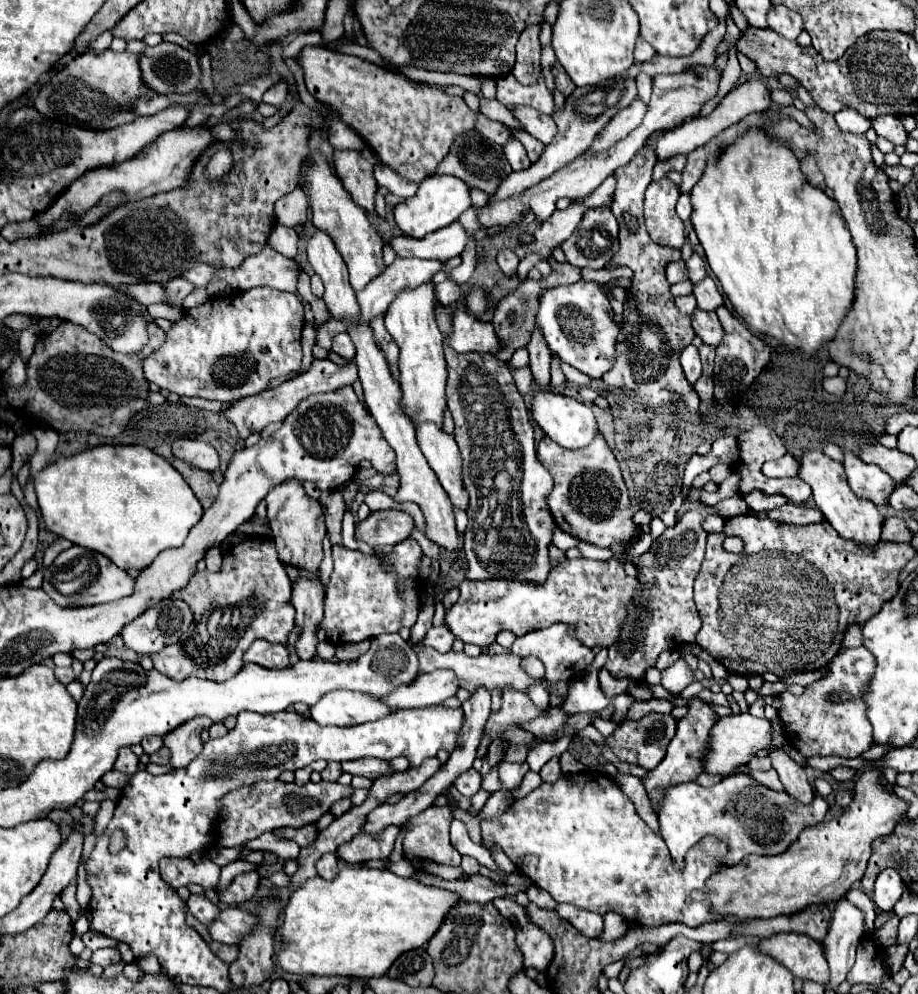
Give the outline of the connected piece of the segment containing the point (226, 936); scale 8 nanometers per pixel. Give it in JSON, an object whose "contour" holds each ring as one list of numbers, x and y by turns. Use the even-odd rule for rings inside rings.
{"contour":[[225,905,221,909,219,917,207,925,207,931,213,941,237,945,251,931,253,923,255,923,255,917,249,911,245,911,241,907]]}

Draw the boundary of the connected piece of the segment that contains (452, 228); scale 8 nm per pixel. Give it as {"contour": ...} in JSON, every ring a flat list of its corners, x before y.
{"contour":[[455,221,439,229,437,233,423,237,421,241,403,235,403,237,391,239,391,245,399,257,421,257,421,259,447,261,455,255,461,255,469,239,473,237,465,231,465,227,459,221]]}

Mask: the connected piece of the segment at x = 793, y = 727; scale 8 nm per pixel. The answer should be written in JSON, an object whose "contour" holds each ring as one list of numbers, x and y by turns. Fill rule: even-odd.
{"contour":[[853,647,839,651,831,663,829,671,823,679,805,687,801,695,793,695,791,691,779,693,781,709,779,719,785,727,785,735,803,757,859,757,863,751,871,747,871,723,865,717,865,705,861,701,863,685,871,679,875,669,875,657,865,647],[835,693,837,701,831,701,829,695]]}

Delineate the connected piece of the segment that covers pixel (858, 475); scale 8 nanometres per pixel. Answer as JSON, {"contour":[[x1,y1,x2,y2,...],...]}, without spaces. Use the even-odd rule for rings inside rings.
{"contour":[[843,449,843,467,845,467,849,485,857,495,873,501,875,505,887,503,887,497,889,497,891,489,895,487,895,483,889,479,889,475,885,475,875,465,863,463,855,453,851,453,847,449]]}

